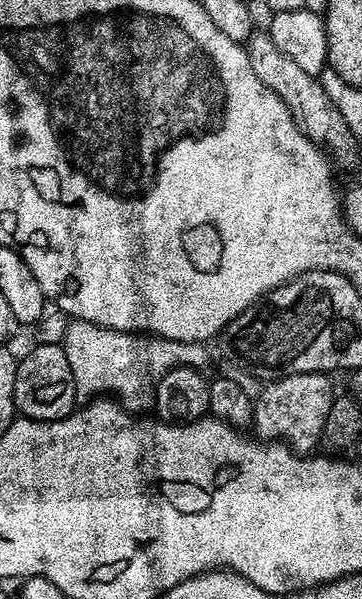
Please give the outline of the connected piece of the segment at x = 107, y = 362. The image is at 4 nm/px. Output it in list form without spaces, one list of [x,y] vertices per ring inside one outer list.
[[[73,320],[70,323],[63,347],[67,362],[71,362],[78,397],[97,398],[102,394],[112,394],[121,407],[134,414],[153,408],[153,395],[159,378],[163,378],[167,370],[178,368],[177,360],[185,360],[185,342],[162,336],[120,332],[86,320]]]

